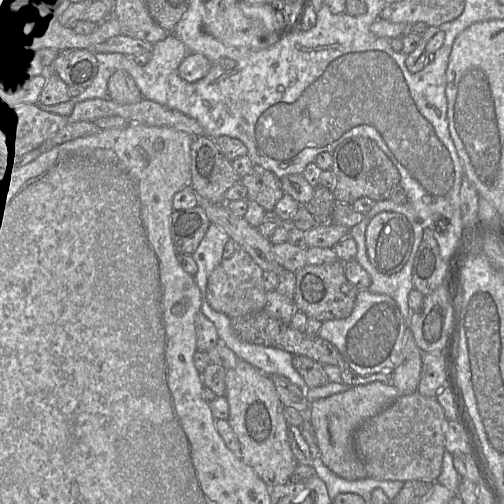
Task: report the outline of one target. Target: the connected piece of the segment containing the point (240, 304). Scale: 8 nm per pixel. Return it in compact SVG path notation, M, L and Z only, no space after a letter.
M236 245L230 258L223 259L209 276L206 298L213 309L229 317L243 317L264 309L266 294L262 275L263 269L241 246Z

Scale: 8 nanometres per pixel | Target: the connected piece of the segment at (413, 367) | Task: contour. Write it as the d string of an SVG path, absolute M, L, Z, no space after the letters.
M407 328L400 360L390 372L390 383L402 394L417 391L421 377L421 350L417 346L412 332Z

